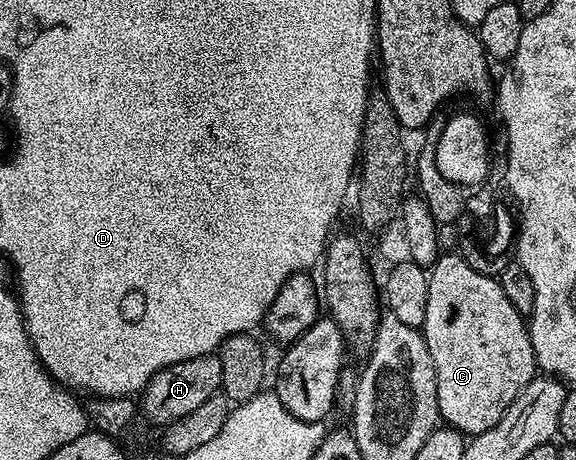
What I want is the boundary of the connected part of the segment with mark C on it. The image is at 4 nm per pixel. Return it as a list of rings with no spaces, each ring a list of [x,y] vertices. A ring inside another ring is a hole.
[[[443,253],[429,267],[427,276],[429,281],[429,301],[425,305],[425,321],[422,325],[423,339],[427,342],[429,353],[433,357],[433,369],[437,377],[437,401],[439,402],[439,417],[446,426],[455,428],[456,431],[462,431],[464,436],[472,437],[485,433],[491,426],[497,425],[502,415],[511,406],[514,399],[522,393],[527,385],[537,375],[535,366],[535,354],[533,353],[533,345],[531,344],[531,332],[528,324],[525,322],[524,316],[517,313],[517,309],[513,309],[513,304],[509,301],[509,297],[505,297],[505,289],[501,289],[498,278],[494,275],[486,275],[485,273],[477,273],[477,269],[473,269],[463,260],[463,256],[458,253]]]

